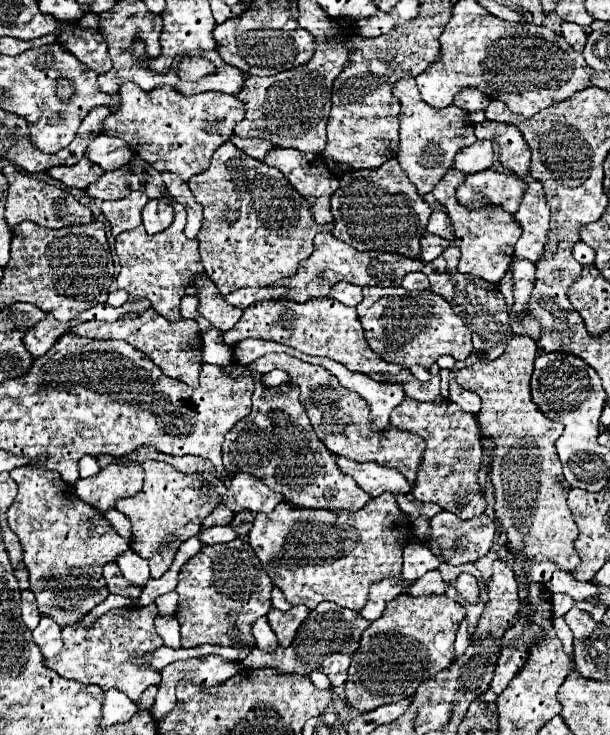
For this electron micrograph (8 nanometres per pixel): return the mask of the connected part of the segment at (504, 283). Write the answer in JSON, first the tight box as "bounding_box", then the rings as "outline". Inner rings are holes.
{"bounding_box":[497,267,515,307],"outline":[[[511,267],[507,269],[505,277],[497,283],[497,289],[503,293],[503,297],[505,297],[505,301],[507,301],[507,307],[513,307],[515,297],[513,297],[513,271],[511,271]]]}

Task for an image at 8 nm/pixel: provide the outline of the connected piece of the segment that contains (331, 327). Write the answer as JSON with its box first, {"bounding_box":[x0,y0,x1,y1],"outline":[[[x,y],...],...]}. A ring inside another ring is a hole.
{"bounding_box":[221,297,445,405],"outline":[[[327,297],[323,299],[309,299],[305,303],[295,303],[289,299],[269,299],[269,301],[259,301],[243,309],[241,319],[237,325],[225,333],[221,333],[221,339],[225,345],[237,345],[239,341],[247,337],[259,337],[267,341],[277,341],[283,345],[289,345],[293,349],[299,349],[301,353],[307,355],[319,355],[319,357],[329,357],[333,361],[343,363],[351,371],[359,371],[369,375],[375,381],[401,381],[405,383],[405,391],[413,399],[421,399],[427,403],[437,403],[441,405],[445,399],[439,393],[439,377],[433,377],[429,383],[419,383],[409,369],[399,367],[399,365],[389,365],[383,363],[381,357],[377,357],[363,335],[361,321],[357,317],[357,311],[353,307],[341,305],[339,301],[329,301]]]}

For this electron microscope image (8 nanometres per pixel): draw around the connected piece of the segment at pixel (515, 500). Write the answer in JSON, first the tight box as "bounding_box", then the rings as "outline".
{"bounding_box":[457,337,579,571],"outline":[[[513,337],[501,357],[487,363],[473,363],[471,367],[461,369],[457,373],[457,383],[469,391],[475,391],[481,397],[483,403],[481,411],[477,413],[477,421],[483,429],[483,435],[491,435],[495,439],[495,455],[491,467],[491,483],[495,487],[495,515],[501,529],[507,533],[509,549],[523,551],[529,559],[535,561],[553,561],[559,569],[571,571],[579,565],[579,553],[575,551],[575,539],[579,535],[579,529],[567,507],[567,493],[571,485],[561,473],[561,463],[555,451],[555,441],[557,437],[561,437],[563,425],[539,411],[531,399],[529,379],[533,373],[535,355],[537,345],[531,337]]]}

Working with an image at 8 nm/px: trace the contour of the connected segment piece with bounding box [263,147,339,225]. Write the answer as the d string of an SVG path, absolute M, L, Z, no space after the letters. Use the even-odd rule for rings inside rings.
M273 147L263 161L265 161L267 165L277 167L277 169L285 175L285 179L293 185L293 189L295 189L299 195L303 195L305 199L309 199L309 203L311 203L311 215L313 215L313 219L315 219L319 225L333 221L331 211L329 211L329 199L331 199L331 195L335 193L335 189L337 189L337 185L339 185L339 179L337 179L337 175L333 175L333 171L325 165L325 161L323 161L321 155L317 155L317 167L313 167L313 169L311 169L311 163L313 163L313 161L311 161L309 153L301 153L301 151L297 151L297 149Z

